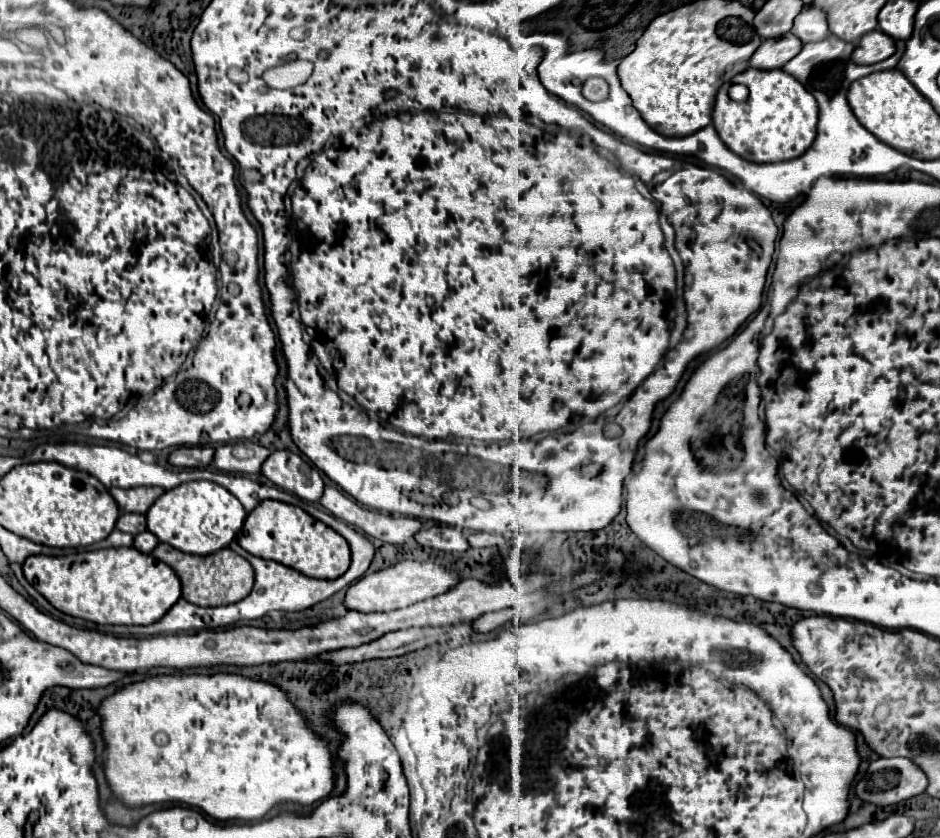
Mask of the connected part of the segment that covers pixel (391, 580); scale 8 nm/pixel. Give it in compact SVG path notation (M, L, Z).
M400 560L384 570L378 570L374 574L368 574L348 586L344 596L344 608L356 610L356 612L390 612L398 608L406 608L410 604L416 604L426 598L434 598L438 594L448 592L454 588L462 578L440 566L440 564L428 564L428 562L416 562L416 560Z

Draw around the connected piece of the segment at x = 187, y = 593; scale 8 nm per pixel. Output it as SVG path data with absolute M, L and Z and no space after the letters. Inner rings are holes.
M158 544L154 548L152 556L166 562L178 574L178 578L182 582L182 598L188 602L196 600L198 606L236 604L250 594L252 584L254 584L254 570L248 564L248 560L244 560L242 556L232 552L230 548L218 550L210 556L190 556L190 554L174 550L168 544Z

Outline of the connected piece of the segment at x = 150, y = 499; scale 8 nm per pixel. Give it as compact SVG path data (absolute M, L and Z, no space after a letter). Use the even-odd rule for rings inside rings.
M140 486L140 488L130 488L130 490L110 488L110 494L120 506L120 512L146 514L148 508L164 494L164 488L158 488L158 486Z

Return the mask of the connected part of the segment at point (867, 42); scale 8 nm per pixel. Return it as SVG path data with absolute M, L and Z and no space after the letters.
M872 30L870 34L864 34L860 38L850 60L856 64L876 64L890 58L894 50L896 50L894 40L888 34L882 34L880 30Z

